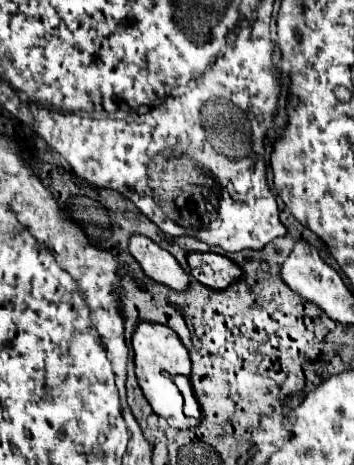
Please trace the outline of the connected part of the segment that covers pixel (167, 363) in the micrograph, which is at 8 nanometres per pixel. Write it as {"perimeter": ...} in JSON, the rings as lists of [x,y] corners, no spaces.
{"perimeter":[[[141,322],[135,328],[133,334],[133,350],[135,350],[135,374],[139,380],[139,386],[149,400],[153,412],[169,422],[169,426],[185,430],[191,426],[197,426],[199,420],[187,418],[183,414],[183,396],[173,384],[171,378],[165,376],[165,372],[191,372],[191,360],[189,352],[181,344],[181,340],[175,336],[175,332],[169,326],[153,324],[153,322]]]}

